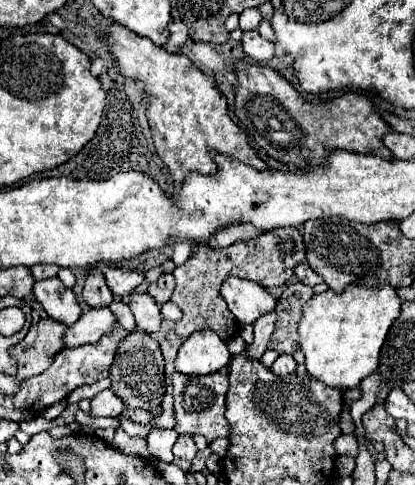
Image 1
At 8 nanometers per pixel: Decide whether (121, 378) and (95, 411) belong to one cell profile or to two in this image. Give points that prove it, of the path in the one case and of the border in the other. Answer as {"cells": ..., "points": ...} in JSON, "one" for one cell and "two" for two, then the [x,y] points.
{"cells":"two","points":[[111,388],[112,391],[114,391],[114,393],[124,402],[125,408]]}

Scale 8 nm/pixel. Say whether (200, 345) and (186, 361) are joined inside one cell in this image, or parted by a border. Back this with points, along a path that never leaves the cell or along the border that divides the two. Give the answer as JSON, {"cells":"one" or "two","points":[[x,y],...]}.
{"cells":"one","points":[[195,354]]}

